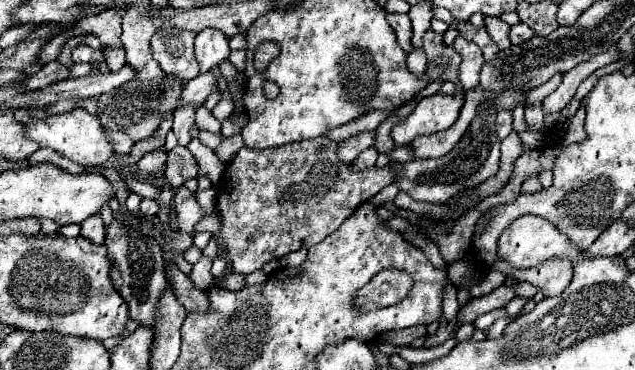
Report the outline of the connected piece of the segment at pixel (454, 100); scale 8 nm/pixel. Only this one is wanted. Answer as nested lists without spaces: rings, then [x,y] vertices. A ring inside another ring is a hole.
[[[457,89],[453,95],[437,93],[433,97],[421,99],[415,111],[397,127],[393,127],[393,141],[397,145],[409,145],[411,139],[415,139],[417,135],[429,135],[449,129],[459,117],[459,111],[463,107],[463,95],[465,93]]]

